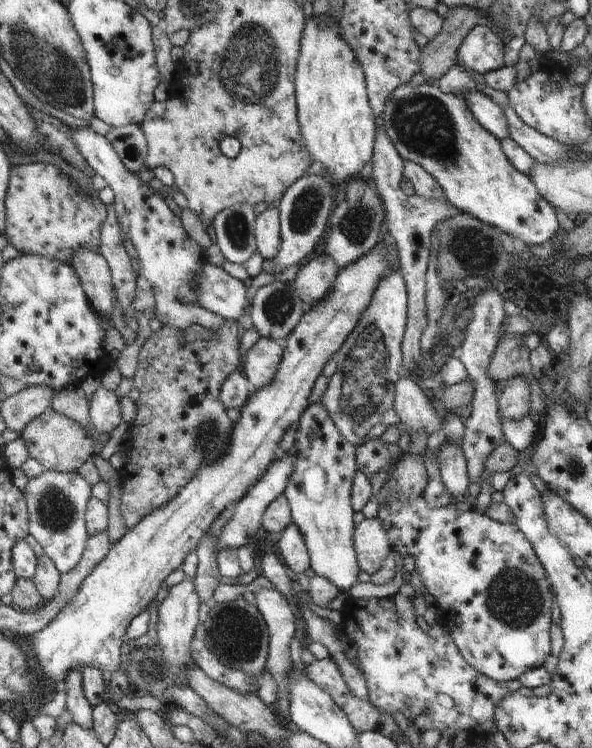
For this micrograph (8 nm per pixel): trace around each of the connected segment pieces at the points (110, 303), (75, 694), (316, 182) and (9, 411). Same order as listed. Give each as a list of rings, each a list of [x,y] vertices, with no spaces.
[[[80,248],[74,258],[70,258],[70,265],[76,270],[82,289],[88,296],[90,304],[102,316],[110,317],[116,306],[116,294],[112,286],[111,272],[108,264],[96,250]]]
[[[70,670],[64,676],[66,685],[66,709],[70,712],[76,725],[92,729],[92,706],[88,703],[84,692],[82,692],[82,674],[78,670]]]
[[[320,174],[305,175],[286,190],[278,204],[282,244],[280,244],[280,251],[276,258],[270,260],[276,269],[272,274],[283,272],[318,251],[323,240],[322,234],[324,234],[326,223],[333,210],[332,206],[336,201],[335,193],[336,187],[332,186],[330,182],[326,182]]]
[[[38,384],[38,386],[28,386],[14,396],[4,396],[1,415],[6,428],[21,435],[22,430],[36,416],[40,416],[51,407],[50,402],[54,398],[54,392],[52,388]]]

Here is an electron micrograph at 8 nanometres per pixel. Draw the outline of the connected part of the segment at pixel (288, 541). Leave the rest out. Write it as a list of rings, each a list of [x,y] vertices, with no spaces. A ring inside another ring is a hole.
[[[290,524],[280,536],[275,538],[278,542],[280,556],[284,558],[286,566],[292,569],[296,575],[304,573],[311,568],[308,548],[298,526]]]

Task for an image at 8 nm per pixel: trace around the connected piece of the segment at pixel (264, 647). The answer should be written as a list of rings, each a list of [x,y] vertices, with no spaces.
[[[236,598],[230,602],[211,602],[210,611],[202,626],[204,626],[204,642],[220,664],[230,670],[242,670],[250,678],[259,680],[267,666],[269,646],[269,631],[256,606],[252,606],[245,598]]]

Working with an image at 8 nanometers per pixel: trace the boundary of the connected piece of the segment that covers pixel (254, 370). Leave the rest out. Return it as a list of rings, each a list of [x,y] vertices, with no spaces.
[[[261,337],[245,354],[241,372],[256,391],[274,382],[272,378],[278,372],[282,354],[284,354],[283,343],[265,337]]]

